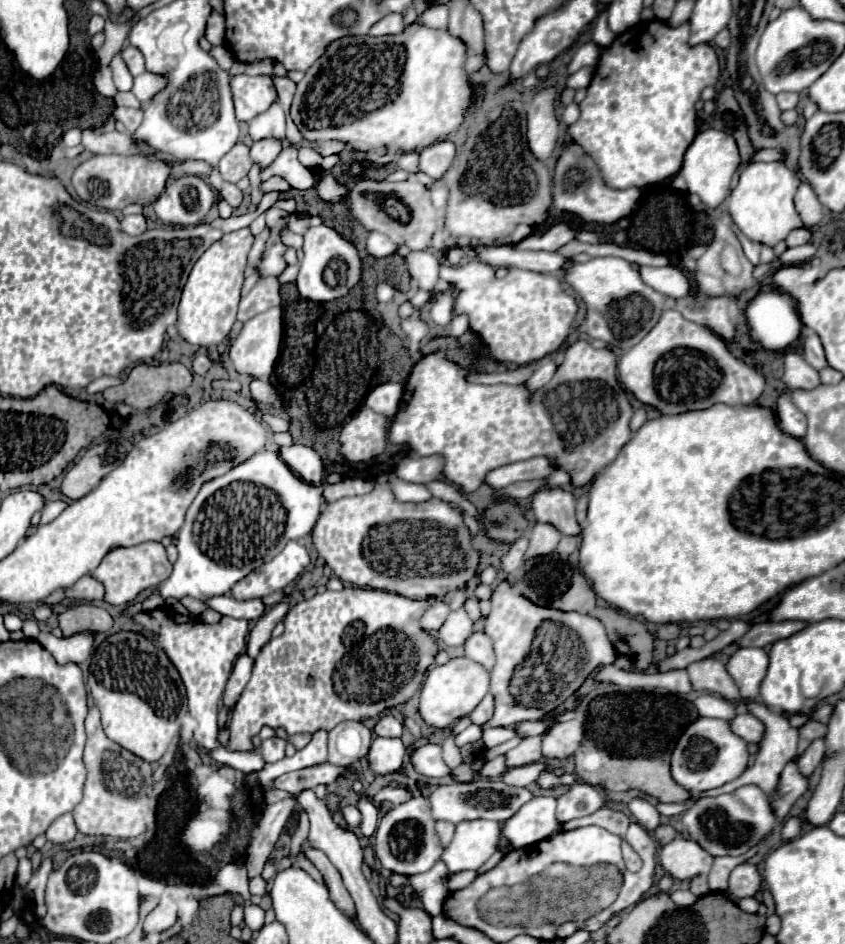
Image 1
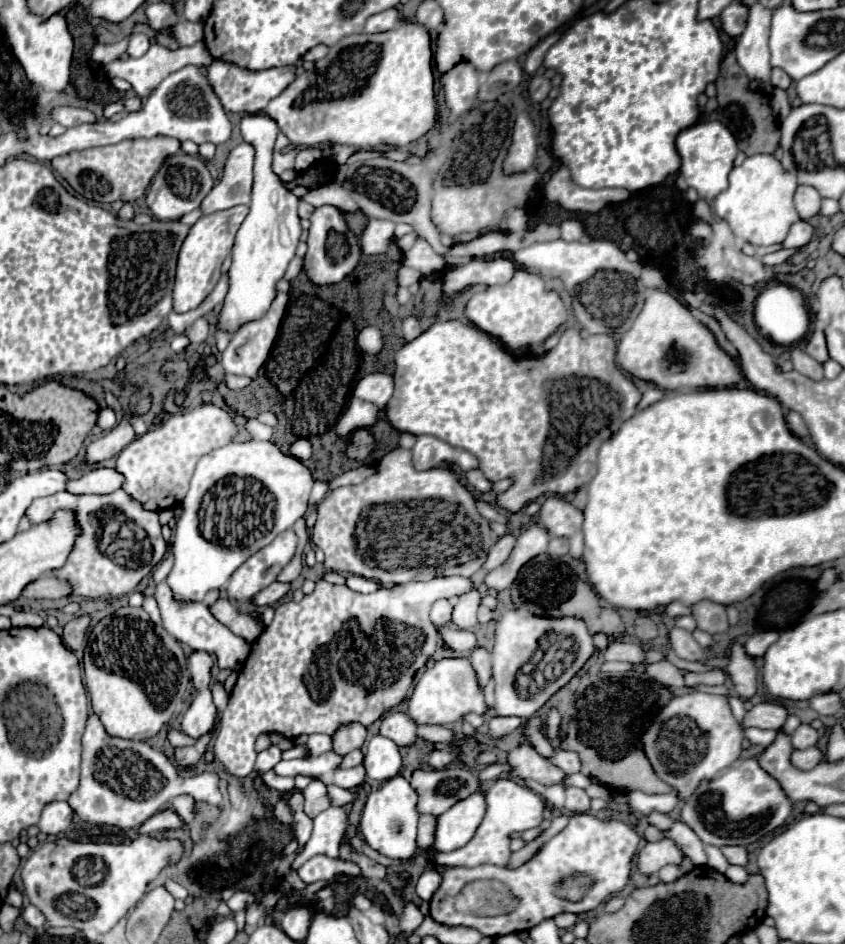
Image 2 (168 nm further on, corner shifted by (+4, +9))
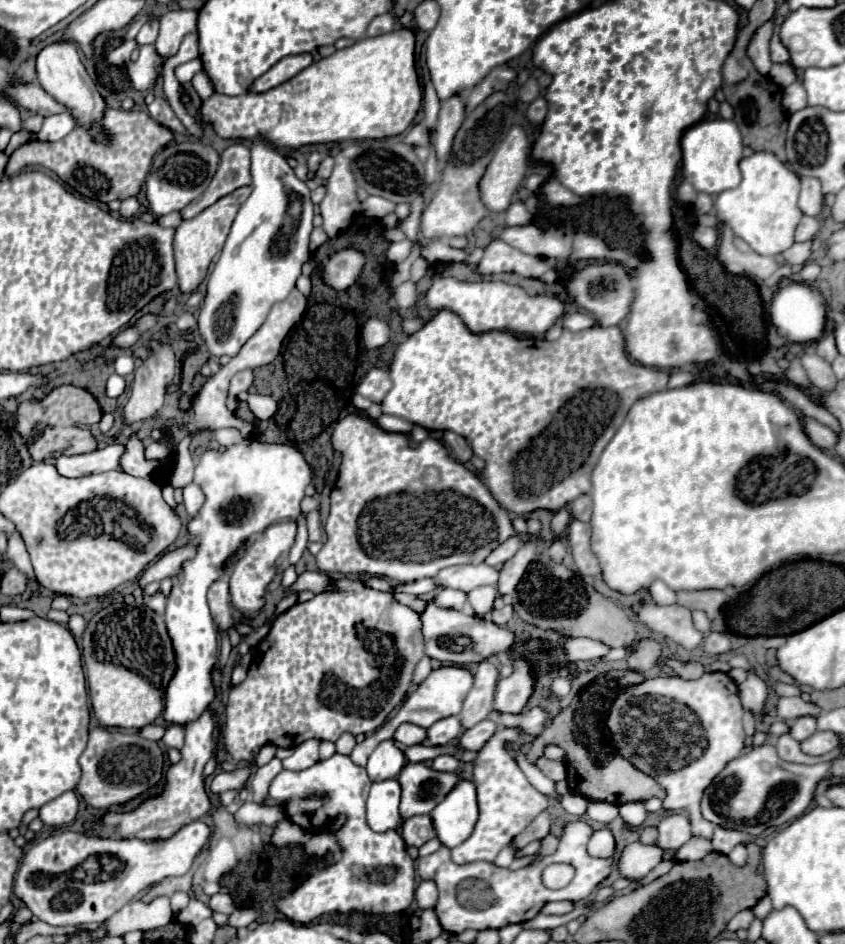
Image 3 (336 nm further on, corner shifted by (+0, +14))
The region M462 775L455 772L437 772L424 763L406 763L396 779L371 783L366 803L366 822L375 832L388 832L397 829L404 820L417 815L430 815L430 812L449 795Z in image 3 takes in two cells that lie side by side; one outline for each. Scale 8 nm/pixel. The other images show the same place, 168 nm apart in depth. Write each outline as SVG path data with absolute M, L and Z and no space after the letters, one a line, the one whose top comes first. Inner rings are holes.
M406 763L396 776L401 785L401 820L430 812L449 795L462 775L455 772L437 772L424 763Z
M396 779L371 783L366 803L366 822L375 832L397 829L402 823L400 815L401 785Z

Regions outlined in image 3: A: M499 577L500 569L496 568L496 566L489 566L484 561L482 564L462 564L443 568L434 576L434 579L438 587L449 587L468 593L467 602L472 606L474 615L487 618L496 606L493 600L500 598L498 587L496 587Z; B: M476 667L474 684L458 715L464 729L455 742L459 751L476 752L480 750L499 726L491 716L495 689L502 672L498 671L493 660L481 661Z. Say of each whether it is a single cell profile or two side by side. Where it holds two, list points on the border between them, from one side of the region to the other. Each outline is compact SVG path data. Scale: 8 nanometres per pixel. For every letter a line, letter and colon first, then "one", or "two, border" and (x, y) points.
A: two, border (495, 585), (479, 585), (467, 592)
B: two, border (490, 718), (482, 719), (471, 727), (464, 729)

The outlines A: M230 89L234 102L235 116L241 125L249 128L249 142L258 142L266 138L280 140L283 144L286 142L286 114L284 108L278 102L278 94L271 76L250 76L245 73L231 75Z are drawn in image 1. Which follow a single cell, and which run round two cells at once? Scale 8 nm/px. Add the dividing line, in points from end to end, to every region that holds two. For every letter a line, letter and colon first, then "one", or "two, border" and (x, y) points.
A: two, border (277, 102), (275, 101), (245, 124)

